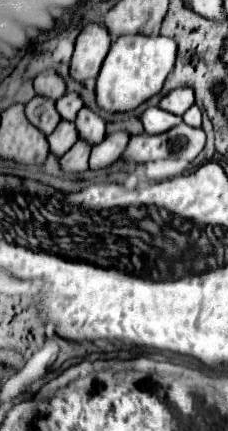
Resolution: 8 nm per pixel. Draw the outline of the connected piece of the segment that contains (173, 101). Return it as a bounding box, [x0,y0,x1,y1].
[159,86,195,116]

